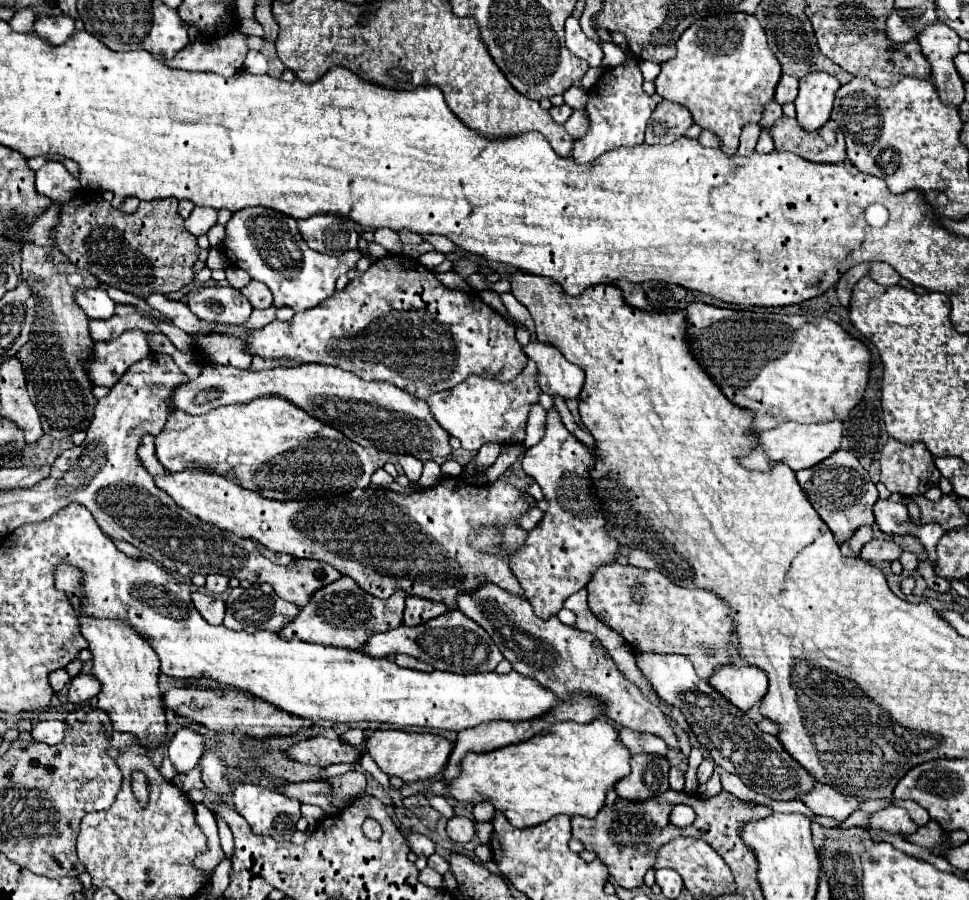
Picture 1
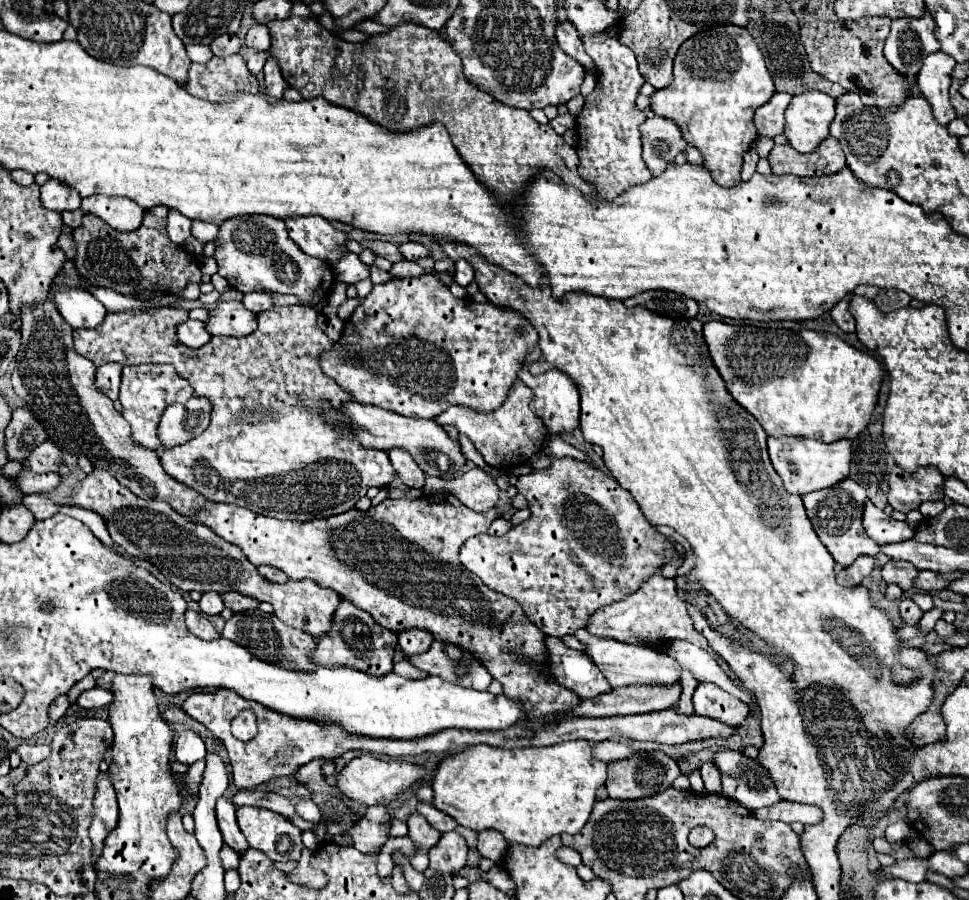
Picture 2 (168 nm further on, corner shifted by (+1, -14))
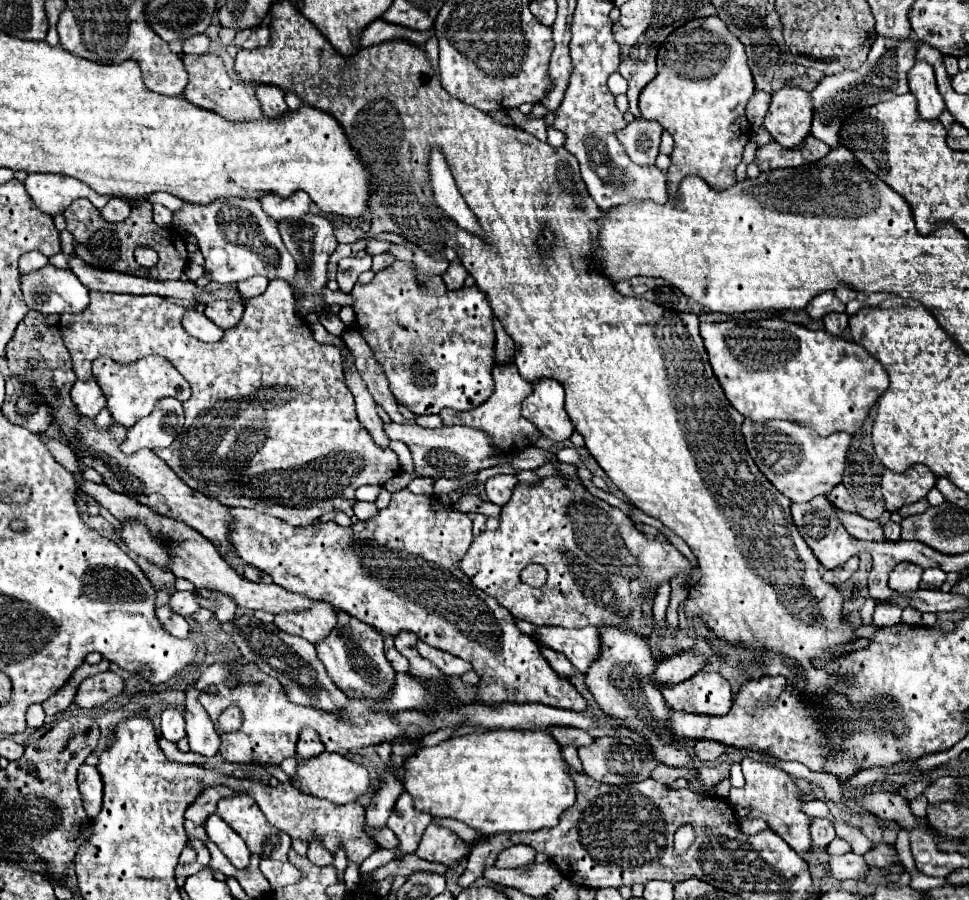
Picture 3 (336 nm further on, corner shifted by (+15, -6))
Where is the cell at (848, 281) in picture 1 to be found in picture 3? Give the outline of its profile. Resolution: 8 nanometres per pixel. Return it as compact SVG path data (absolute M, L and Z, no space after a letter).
M830 312L830 314L826 314L826 316L822 318L822 322L824 322L824 328L826 328L830 334L840 336L842 330L848 326L848 314L846 314L846 312L844 312L844 314Z

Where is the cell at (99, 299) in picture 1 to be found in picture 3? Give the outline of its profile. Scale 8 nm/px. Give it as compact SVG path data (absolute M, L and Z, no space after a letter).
M52 264L22 276L26 304L42 314L80 314L88 308L88 288L70 272Z

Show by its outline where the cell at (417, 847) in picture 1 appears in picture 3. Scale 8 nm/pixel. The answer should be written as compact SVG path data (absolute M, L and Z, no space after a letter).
M430 824L420 840L420 846L416 854L430 862L442 862L446 866L452 866L462 856L468 856L468 844L462 842L454 832L448 828Z

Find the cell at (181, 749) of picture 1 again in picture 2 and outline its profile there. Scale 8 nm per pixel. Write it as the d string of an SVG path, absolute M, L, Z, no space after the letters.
M182 730L176 738L176 748L174 748L176 760L182 764L194 764L196 760L202 760L206 756L206 746L202 738L194 730Z

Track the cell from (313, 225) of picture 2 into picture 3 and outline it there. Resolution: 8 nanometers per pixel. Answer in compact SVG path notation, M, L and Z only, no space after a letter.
M296 192L286 200L282 200L280 196L262 196L260 202L264 212L276 222L280 220L296 222L310 212L310 196L306 192Z

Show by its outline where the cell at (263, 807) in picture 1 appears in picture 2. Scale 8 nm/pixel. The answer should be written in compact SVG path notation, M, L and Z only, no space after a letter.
M238 806L236 808L236 816L238 816L238 824L242 834L246 836L246 840L250 842L250 846L254 850L264 852L272 862L298 862L300 860L300 852L302 852L302 840L300 840L300 830L286 820L282 814L274 814L272 810L264 810L264 808L252 808L252 806Z

